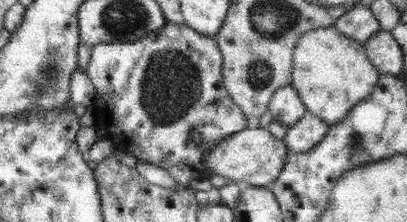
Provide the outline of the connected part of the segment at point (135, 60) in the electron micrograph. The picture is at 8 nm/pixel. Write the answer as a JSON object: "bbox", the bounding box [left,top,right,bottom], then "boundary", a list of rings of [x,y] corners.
{"bbox":[87,22,247,189],"boundary":[[[167,22],[160,30],[146,34],[136,43],[100,43],[91,49],[87,74],[97,89],[96,110],[99,123],[109,132],[117,150],[130,153],[137,162],[152,163],[172,177],[178,186],[189,189],[189,181],[208,180],[212,175],[204,166],[204,153],[222,139],[247,127],[242,110],[232,103],[221,84],[222,60],[213,37],[200,35],[194,28]]]}

